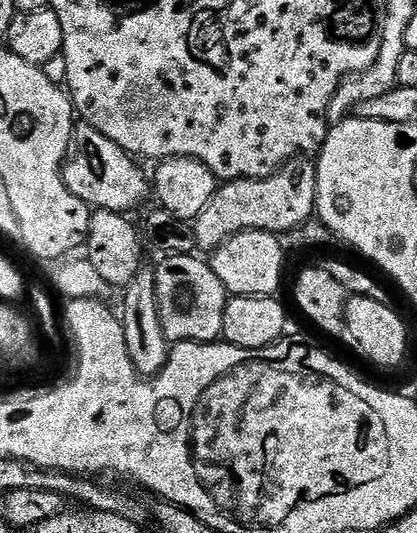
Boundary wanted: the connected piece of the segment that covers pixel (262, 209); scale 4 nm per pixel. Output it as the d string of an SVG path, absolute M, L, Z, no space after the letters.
M293 159L284 164L283 169L263 177L257 181L230 181L221 184L216 194L206 203L203 211L196 216L194 232L197 250L215 251L223 241L228 241L234 235L246 231L266 231L277 235L298 227L304 221L313 220L316 213L316 162L309 159Z

